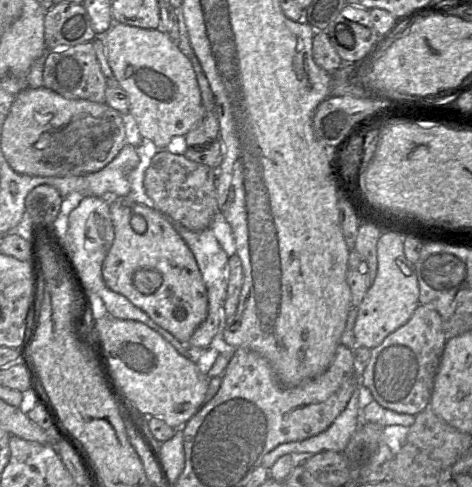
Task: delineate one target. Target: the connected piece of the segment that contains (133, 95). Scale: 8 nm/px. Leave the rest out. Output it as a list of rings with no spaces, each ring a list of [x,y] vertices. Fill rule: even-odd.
[[[113,22],[111,27],[106,31],[103,37],[105,45],[105,55],[109,66],[111,67],[115,78],[118,80],[121,88],[125,90],[129,97],[129,113],[137,122],[139,131],[142,136],[150,139],[157,147],[165,148],[175,136],[185,136],[198,122],[202,116],[204,107],[202,106],[201,91],[198,86],[196,75],[190,60],[176,46],[175,42],[164,32],[159,29],[144,29],[135,26],[126,25],[120,22]]]

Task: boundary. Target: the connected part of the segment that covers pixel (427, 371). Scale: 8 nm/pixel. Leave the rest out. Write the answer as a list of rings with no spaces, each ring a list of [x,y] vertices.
[[[420,304],[403,326],[389,334],[379,346],[371,349],[366,366],[360,369],[360,385],[367,388],[382,407],[397,413],[417,415],[430,407],[433,382],[446,342],[447,337],[439,313],[431,306]]]

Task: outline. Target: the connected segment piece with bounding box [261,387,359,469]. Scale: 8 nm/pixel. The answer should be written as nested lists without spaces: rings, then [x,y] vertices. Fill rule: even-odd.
[[[359,387],[353,392],[345,409],[323,432],[298,442],[283,443],[265,455],[262,465],[270,469],[283,455],[315,455],[321,452],[341,452],[345,450],[357,430]]]

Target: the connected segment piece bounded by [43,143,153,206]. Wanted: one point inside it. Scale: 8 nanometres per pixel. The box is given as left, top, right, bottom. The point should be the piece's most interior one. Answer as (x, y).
(123, 176)

